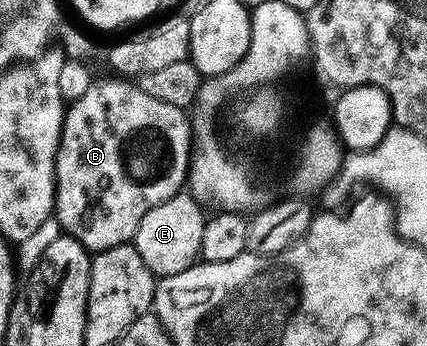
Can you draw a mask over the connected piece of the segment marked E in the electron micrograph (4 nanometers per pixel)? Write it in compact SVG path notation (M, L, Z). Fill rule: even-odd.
M177 194L162 206L154 206L138 222L135 245L142 262L157 278L182 274L182 270L191 268L200 260L200 247L202 246L202 230L206 223L205 209L197 203L191 194Z

